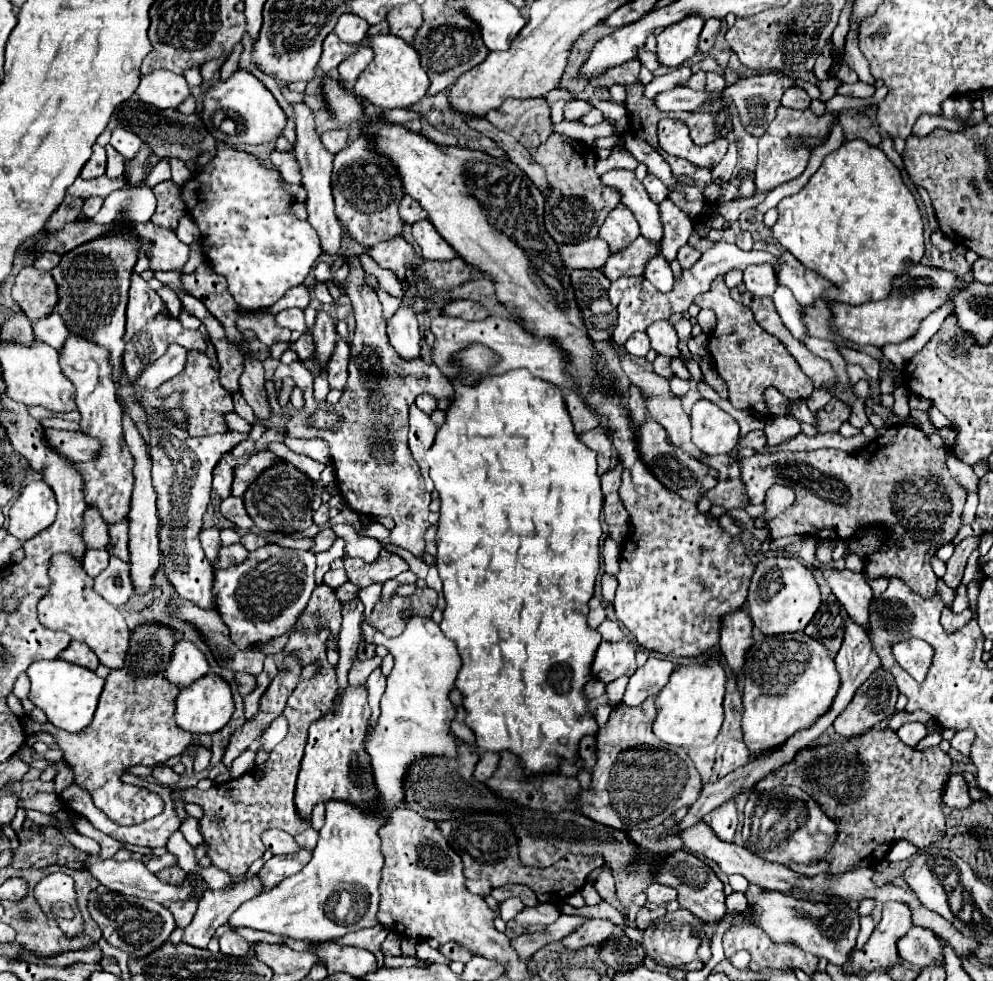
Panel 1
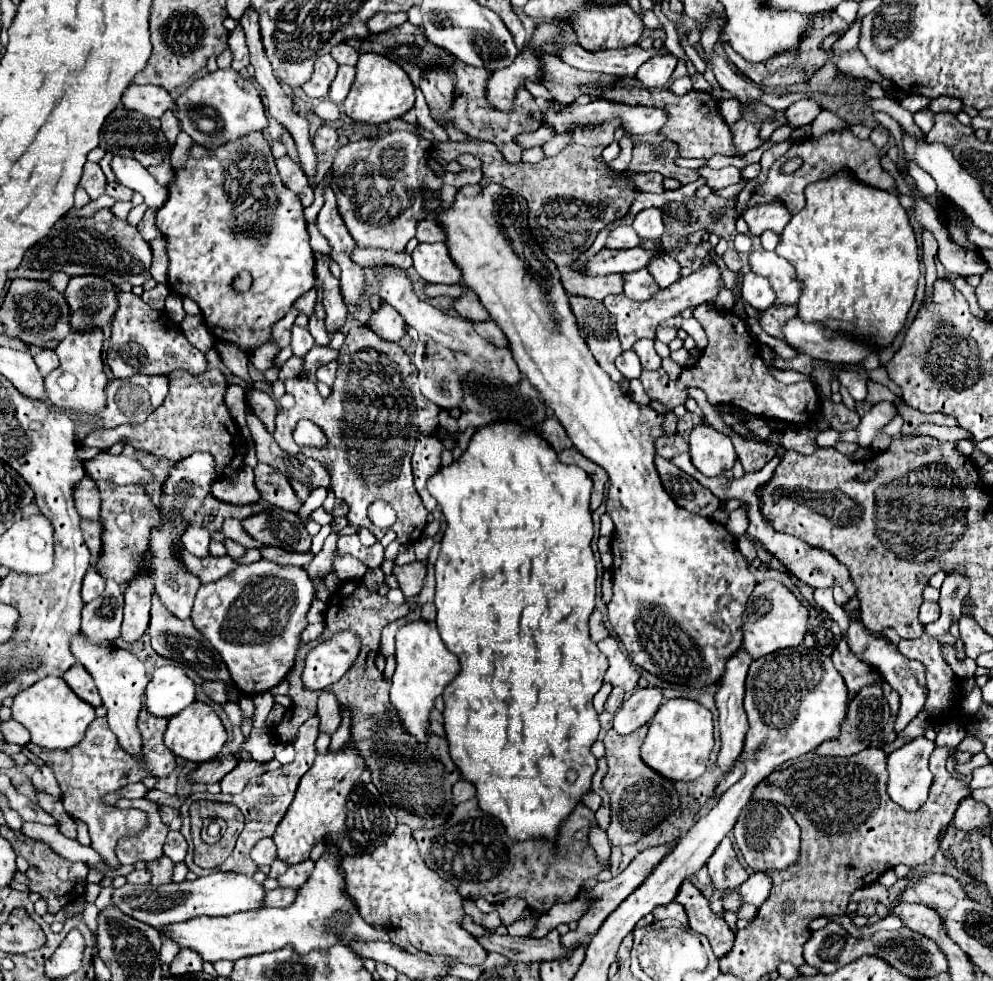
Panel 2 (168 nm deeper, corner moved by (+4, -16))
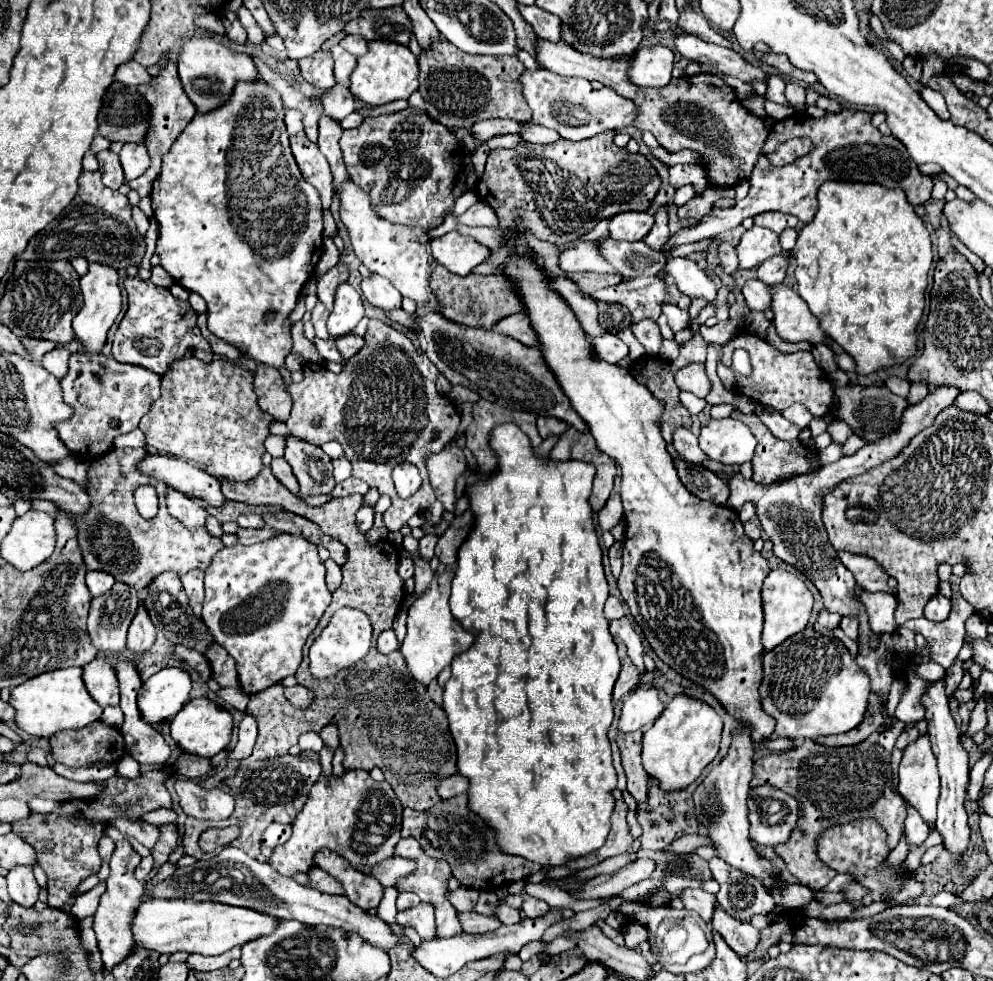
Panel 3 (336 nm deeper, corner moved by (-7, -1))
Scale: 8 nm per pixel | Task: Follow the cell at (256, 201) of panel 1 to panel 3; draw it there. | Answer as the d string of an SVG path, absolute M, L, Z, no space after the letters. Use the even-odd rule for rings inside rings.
M256 81L256 85L238 85L236 95L232 95L232 101L228 101L228 105L224 105L222 109L214 109L212 113L196 113L192 123L180 133L180 137L174 141L170 151L164 155L162 171L158 179L154 181L150 197L152 197L152 209L156 215L156 221L160 223L160 235L158 235L158 247L156 247L156 253L160 255L160 265L176 279L178 285L186 287L188 291L196 291L198 295L206 299L208 329L216 337L232 343L234 347L240 349L240 353L252 357L258 363L266 363L270 367L284 365L284 359L292 349L288 315L296 307L302 287L314 275L316 265L322 257L322 203L320 203L318 191L310 183L304 181L292 157L292 151L288 145L288 133L284 127L284 107L282 107L280 95L264 81ZM244 195L256 195L254 201L250 201L246 209L244 209ZM268 311L274 311L272 321L264 319Z

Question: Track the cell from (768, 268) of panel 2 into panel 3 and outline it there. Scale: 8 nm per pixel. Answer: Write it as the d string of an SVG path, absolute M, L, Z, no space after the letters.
M756 225L742 235L736 251L738 251L740 267L746 267L746 269L760 265L762 261L774 255L784 255L784 257L790 255L790 251L784 251L780 247L776 233L764 227L756 227Z

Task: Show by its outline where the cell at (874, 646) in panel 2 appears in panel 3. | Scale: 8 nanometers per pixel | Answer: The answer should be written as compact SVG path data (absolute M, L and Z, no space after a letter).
M932 681L924 695L920 697L920 703L926 711L926 721L928 721L928 735L932 741L932 751L938 761L938 771L942 779L942 791L938 799L938 817L936 817L936 829L944 837L944 847L954 855L954 859L960 857L960 853L966 851L968 837L970 837L970 827L968 827L968 817L964 811L964 799L966 799L966 785L968 785L968 753L960 743L960 731L956 727L956 721L950 713L948 707L948 695L946 695L946 683Z

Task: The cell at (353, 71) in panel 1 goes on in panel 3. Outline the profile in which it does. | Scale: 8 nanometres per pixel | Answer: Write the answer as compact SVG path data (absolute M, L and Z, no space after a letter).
M334 45L330 51L332 51L334 63L336 63L336 65L334 65L334 77L336 77L336 81L348 85L348 79L350 79L352 71L356 69L358 57L354 57L352 53L344 51L340 45Z

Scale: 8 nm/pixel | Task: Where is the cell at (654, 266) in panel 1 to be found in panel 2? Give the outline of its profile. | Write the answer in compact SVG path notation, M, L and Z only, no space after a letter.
M647 268L623 274L623 294L629 296L631 300L645 302L655 292L659 292L659 288L657 288L657 284L655 284L655 280L653 280L653 276L649 274Z

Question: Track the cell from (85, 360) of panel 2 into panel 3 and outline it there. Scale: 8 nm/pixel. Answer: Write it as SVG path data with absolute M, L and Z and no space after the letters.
M90 265L88 273L80 277L80 289L84 295L84 307L72 321L74 337L82 345L84 353L102 353L106 345L106 333L116 321L122 301L120 301L120 287L118 287L118 271L108 269L106 265Z

